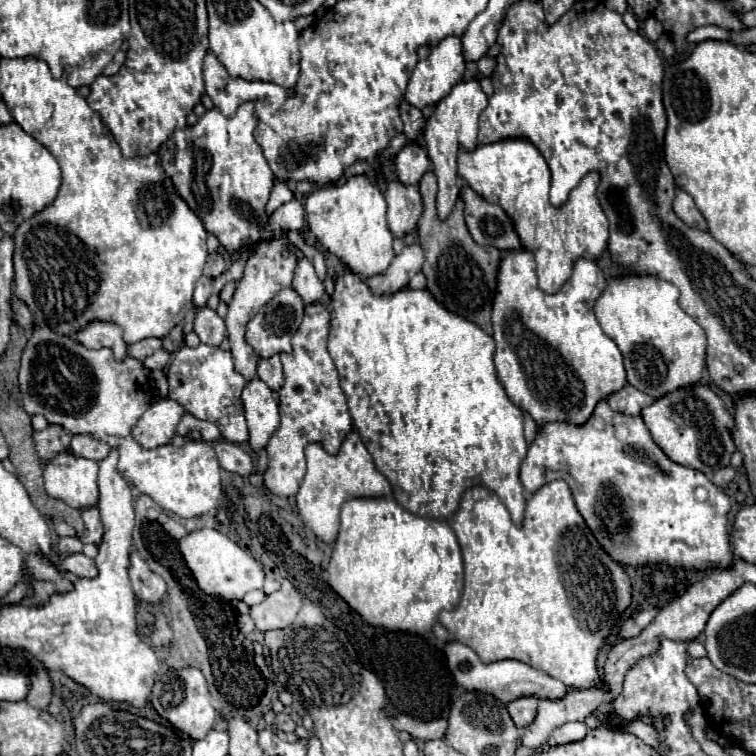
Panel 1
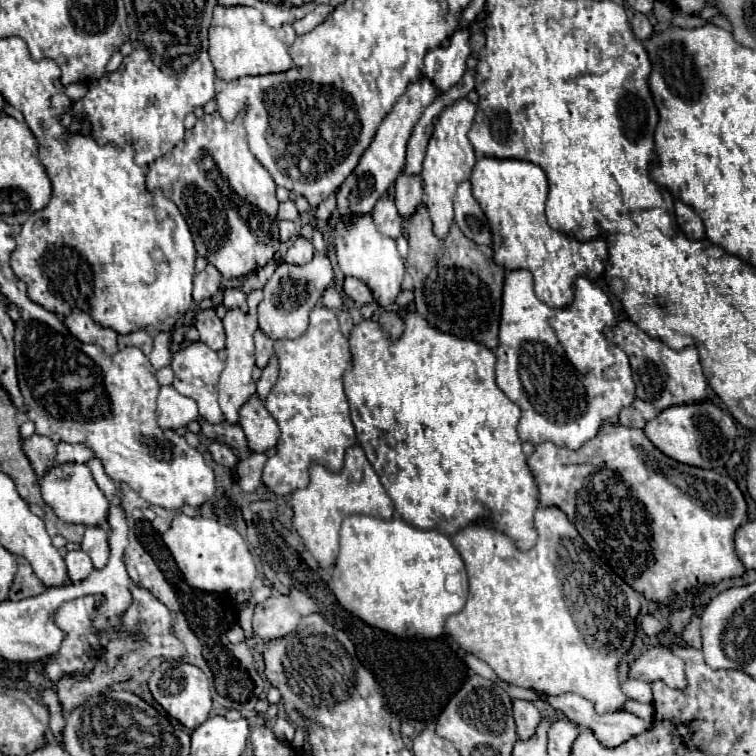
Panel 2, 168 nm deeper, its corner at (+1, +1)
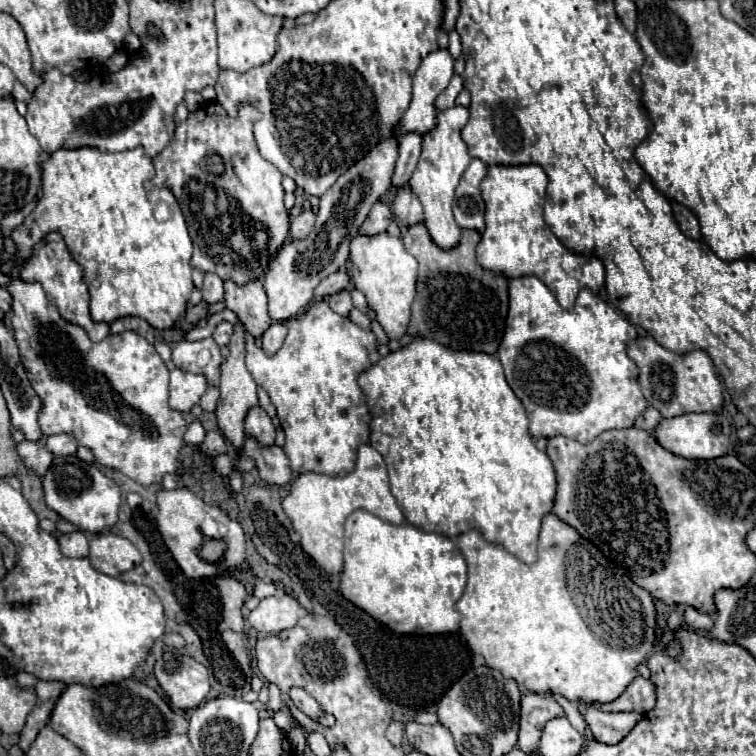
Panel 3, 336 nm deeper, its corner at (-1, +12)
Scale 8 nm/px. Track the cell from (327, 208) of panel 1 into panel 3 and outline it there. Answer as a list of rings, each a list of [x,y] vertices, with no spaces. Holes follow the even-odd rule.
[[[387,232],[377,236],[357,234],[351,240],[351,278],[355,288],[365,294],[385,334],[391,340],[399,340],[409,326],[417,284],[417,260],[403,248],[401,238],[393,238]]]

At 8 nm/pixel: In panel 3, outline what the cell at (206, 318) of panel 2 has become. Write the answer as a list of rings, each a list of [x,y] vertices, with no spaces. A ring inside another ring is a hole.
[[[221,322],[217,328],[215,328],[215,334],[213,334],[213,340],[223,346],[223,344],[229,344],[229,338],[233,334],[233,324],[229,322]]]

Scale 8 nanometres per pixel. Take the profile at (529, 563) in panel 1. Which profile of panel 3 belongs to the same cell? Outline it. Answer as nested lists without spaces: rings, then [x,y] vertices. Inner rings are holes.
[[[547,514],[543,518],[543,526],[541,526],[541,534],[539,534],[539,560],[535,564],[525,564],[517,556],[509,554],[507,550],[485,542],[479,530],[469,530],[469,532],[457,536],[455,544],[459,546],[459,550],[463,552],[465,562],[467,562],[467,586],[465,586],[465,592],[463,592],[461,600],[457,602],[457,610],[463,614],[461,634],[465,636],[469,648],[485,658],[485,664],[489,668],[499,670],[505,678],[513,678],[519,684],[519,688],[529,690],[529,692],[537,692],[537,694],[561,694],[571,702],[579,702],[579,700],[583,700],[583,702],[613,702],[615,698],[619,698],[625,692],[625,688],[631,684],[631,680],[639,674],[637,666],[657,646],[657,638],[655,638],[657,608],[655,608],[655,602],[653,602],[651,594],[647,590],[639,588],[629,578],[627,572],[623,572],[621,568],[617,568],[615,564],[605,560],[603,554],[589,540],[579,536],[577,530],[567,526],[555,514]]]

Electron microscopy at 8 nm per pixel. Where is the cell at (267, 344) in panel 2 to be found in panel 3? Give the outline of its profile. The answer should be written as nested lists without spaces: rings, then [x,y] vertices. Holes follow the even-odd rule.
[[[225,280],[225,306],[243,320],[245,328],[255,338],[259,338],[273,322],[267,314],[267,294],[261,280],[253,280],[245,286]]]

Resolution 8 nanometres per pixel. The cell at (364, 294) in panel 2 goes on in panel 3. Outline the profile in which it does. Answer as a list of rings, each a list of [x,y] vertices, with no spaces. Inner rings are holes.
[[[335,272],[327,276],[327,280],[321,280],[319,288],[315,288],[315,298],[325,298],[331,294],[337,294],[349,286],[349,276],[345,272]]]

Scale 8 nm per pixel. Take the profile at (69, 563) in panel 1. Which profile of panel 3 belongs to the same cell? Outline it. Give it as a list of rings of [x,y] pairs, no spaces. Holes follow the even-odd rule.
[[[83,532],[61,534],[57,538],[57,542],[59,542],[61,552],[69,558],[85,558],[89,554],[89,538]]]

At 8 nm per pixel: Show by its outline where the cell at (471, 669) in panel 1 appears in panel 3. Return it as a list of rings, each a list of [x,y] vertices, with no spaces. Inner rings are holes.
[[[587,702],[579,704],[579,712],[589,724],[595,740],[603,744],[621,742],[641,720],[641,714],[637,712],[601,712]]]

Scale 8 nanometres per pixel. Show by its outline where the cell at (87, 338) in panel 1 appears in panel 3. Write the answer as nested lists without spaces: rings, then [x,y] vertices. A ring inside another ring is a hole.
[[[49,232],[45,240],[35,244],[31,256],[23,264],[19,264],[19,278],[25,282],[39,282],[47,294],[47,300],[59,308],[63,320],[81,326],[91,340],[103,340],[109,336],[109,324],[93,322],[89,314],[89,292],[83,282],[83,268],[73,260],[59,232]]]

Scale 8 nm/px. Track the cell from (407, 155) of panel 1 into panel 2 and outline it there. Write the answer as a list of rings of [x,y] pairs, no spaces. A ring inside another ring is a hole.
[[[405,171],[395,179],[395,203],[399,213],[407,219],[415,213],[415,209],[425,201],[423,179],[419,175],[409,175]]]

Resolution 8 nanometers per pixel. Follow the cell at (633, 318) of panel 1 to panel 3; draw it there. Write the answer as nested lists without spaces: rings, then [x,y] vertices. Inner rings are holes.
[[[641,336],[629,342],[627,354],[639,366],[639,384],[649,406],[657,408],[663,418],[681,416],[687,412],[721,412],[723,408],[723,386],[715,372],[715,366],[707,352],[693,350],[685,356],[665,350],[651,336]]]

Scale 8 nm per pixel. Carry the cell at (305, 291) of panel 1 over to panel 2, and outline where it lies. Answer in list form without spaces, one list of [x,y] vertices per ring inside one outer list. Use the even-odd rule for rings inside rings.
[[[299,237],[299,239],[295,239],[295,243],[289,247],[289,251],[287,251],[287,255],[285,255],[285,261],[287,261],[287,263],[293,263],[293,265],[305,265],[305,263],[309,263],[309,261],[313,259],[313,255],[315,255],[315,249],[313,249],[311,241]]]

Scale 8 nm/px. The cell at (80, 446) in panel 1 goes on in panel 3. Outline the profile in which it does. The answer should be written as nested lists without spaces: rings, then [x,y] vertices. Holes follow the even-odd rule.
[[[55,434],[45,440],[47,450],[55,456],[71,456],[77,452],[77,440],[71,434]]]

